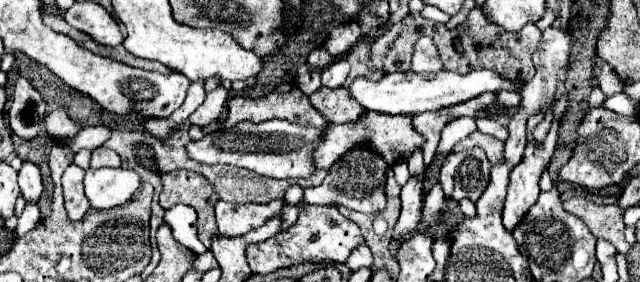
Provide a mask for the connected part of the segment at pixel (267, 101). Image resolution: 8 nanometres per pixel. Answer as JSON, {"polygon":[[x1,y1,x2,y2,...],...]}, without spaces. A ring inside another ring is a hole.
{"polygon":[[279,84,271,94,267,96,261,96,261,98,243,98,243,96,235,96,229,100,229,106,227,106,227,118,223,122,213,122,205,128,199,128,199,126,191,126,189,130,189,136,191,140,201,140,203,136,215,132,215,130,223,130,223,128,229,128,229,126,235,126,239,122,253,122,253,124,259,124,259,122,265,122,265,120,271,120,271,118,281,118,281,120,289,120,289,122,297,122,297,124,311,124,315,128,321,128,321,126,327,126,327,120,309,104,309,98,295,86,295,84]]}

